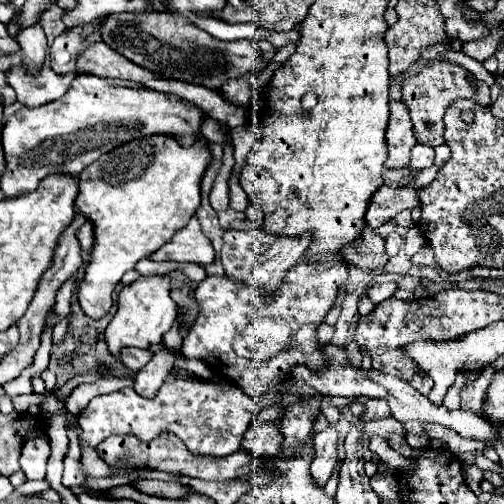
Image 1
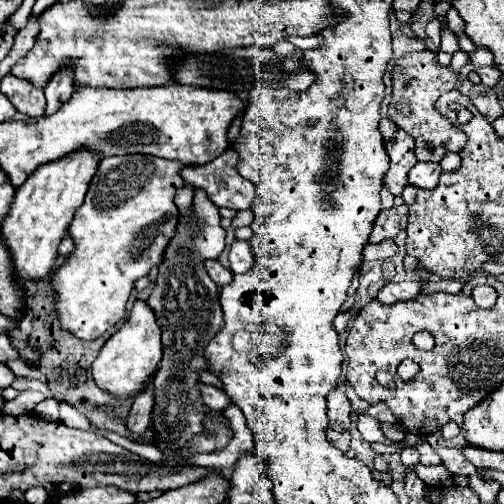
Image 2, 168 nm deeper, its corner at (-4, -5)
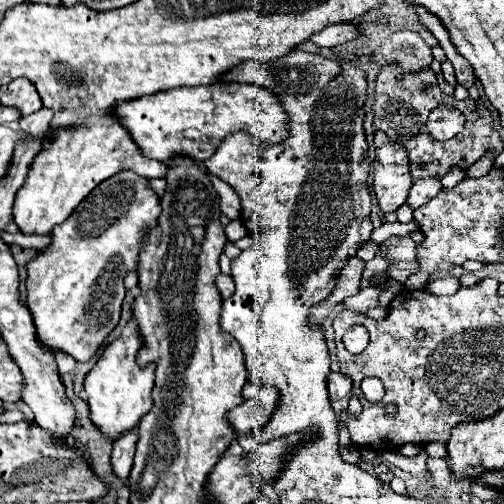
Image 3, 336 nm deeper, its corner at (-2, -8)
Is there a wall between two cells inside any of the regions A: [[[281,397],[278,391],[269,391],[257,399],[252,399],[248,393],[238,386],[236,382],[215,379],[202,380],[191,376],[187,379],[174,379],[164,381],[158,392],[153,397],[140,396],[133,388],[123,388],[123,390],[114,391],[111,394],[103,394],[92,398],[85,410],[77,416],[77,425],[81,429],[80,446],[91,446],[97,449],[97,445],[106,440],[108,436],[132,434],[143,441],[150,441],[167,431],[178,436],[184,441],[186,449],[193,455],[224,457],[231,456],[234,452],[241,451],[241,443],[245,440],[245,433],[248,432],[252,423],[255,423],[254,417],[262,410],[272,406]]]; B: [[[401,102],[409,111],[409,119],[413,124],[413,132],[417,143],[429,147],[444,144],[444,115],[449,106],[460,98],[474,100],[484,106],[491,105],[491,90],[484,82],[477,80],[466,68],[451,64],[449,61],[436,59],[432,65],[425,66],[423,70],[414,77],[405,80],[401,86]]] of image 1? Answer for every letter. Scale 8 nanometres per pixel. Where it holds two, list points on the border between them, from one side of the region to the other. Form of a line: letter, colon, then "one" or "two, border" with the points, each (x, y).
A: one
B: one

